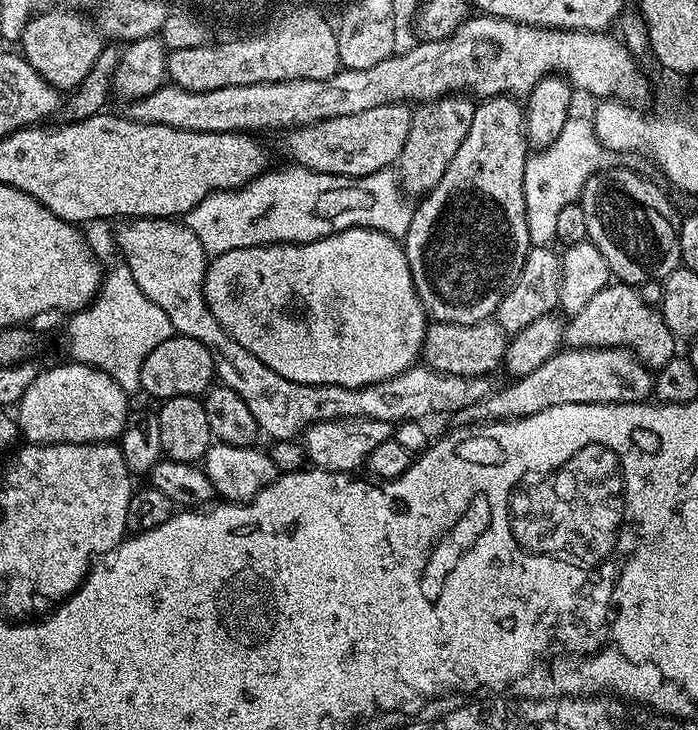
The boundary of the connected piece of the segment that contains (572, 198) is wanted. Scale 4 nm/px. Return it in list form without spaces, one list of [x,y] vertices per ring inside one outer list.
[[[569,118],[562,129],[562,134],[554,139],[552,145],[539,149],[535,154],[529,155],[524,171],[524,197],[526,198],[526,210],[528,211],[528,229],[533,245],[548,246],[556,239],[554,229],[558,226],[558,214],[571,204],[579,201],[586,182],[593,174],[602,168],[609,167],[610,153],[602,146],[602,142],[596,137],[596,125],[591,119],[576,120]]]

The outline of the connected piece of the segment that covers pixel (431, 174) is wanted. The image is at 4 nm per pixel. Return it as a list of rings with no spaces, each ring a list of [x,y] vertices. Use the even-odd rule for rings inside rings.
[[[453,94],[439,96],[436,100],[425,100],[413,111],[410,134],[406,138],[406,146],[402,146],[402,154],[398,161],[400,187],[404,189],[409,197],[423,197],[431,192],[434,186],[438,186],[442,174],[446,174],[446,166],[450,166],[450,162],[454,159],[454,154],[458,154],[458,146],[462,146],[463,140],[466,139],[466,134],[470,134],[470,122],[474,122],[475,109],[476,104],[467,95]]]

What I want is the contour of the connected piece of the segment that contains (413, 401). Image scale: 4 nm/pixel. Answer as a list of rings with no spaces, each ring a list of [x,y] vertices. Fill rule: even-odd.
[[[128,218],[116,232],[116,244],[124,251],[126,266],[134,274],[134,282],[170,318],[173,333],[194,338],[210,350],[216,364],[216,376],[242,402],[246,402],[254,422],[258,422],[261,433],[272,436],[273,441],[296,440],[316,424],[331,420],[361,420],[370,418],[396,426],[401,421],[423,421],[431,412],[455,414],[464,407],[482,402],[490,393],[488,376],[455,376],[435,372],[427,366],[407,368],[389,380],[371,384],[365,388],[330,386],[329,384],[299,384],[274,374],[270,366],[258,362],[246,346],[238,346],[226,330],[210,314],[204,301],[204,275],[210,260],[204,257],[206,244],[187,223],[176,218]]]

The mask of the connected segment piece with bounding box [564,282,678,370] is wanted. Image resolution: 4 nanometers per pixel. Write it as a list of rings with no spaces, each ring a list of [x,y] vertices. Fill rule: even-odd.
[[[609,282],[602,290],[598,290],[598,294],[594,294],[593,300],[584,309],[570,317],[564,325],[564,344],[569,348],[628,348],[653,370],[666,366],[666,362],[670,362],[670,358],[678,352],[678,337],[670,330],[670,326],[666,326],[663,311],[647,304],[633,285],[619,282]]]

